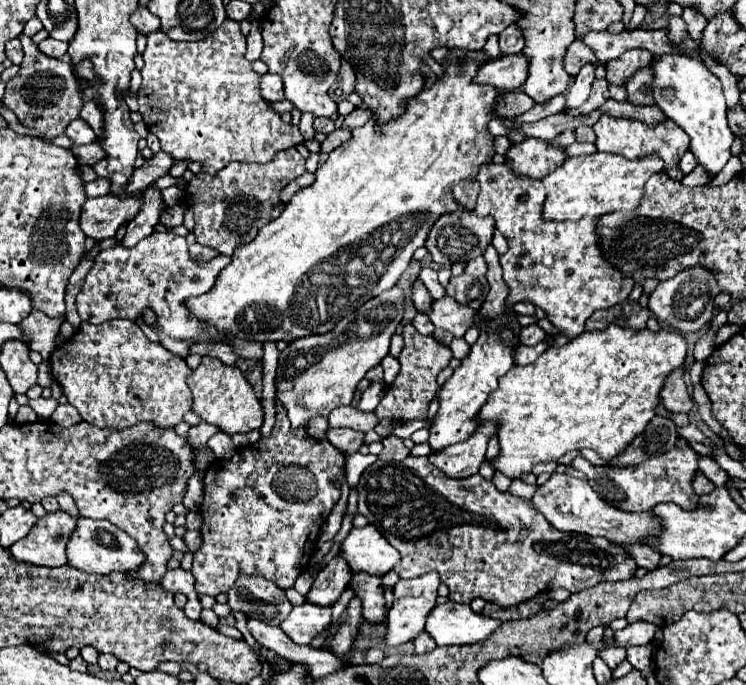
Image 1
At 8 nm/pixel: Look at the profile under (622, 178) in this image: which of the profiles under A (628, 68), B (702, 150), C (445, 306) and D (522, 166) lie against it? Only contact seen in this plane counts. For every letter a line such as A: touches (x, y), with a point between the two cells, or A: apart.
A: apart
B: apart
C: apart
D: touches (556, 168)

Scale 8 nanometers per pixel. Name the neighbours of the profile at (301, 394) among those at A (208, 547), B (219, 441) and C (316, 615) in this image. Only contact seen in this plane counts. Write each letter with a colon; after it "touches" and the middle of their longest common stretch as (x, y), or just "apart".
A: touches (290, 420)
B: apart
C: apart

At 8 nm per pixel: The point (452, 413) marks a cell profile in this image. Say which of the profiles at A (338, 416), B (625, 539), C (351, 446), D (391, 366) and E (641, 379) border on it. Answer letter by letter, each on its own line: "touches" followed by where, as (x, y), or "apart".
A: apart
B: apart
C: apart
D: apart
E: touches (491, 393)

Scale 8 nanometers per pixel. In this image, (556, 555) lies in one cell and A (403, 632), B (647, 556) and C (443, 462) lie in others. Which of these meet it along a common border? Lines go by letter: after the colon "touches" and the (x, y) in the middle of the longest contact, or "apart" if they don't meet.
A: touches (425, 573)
B: touches (632, 556)
C: touches (448, 474)

